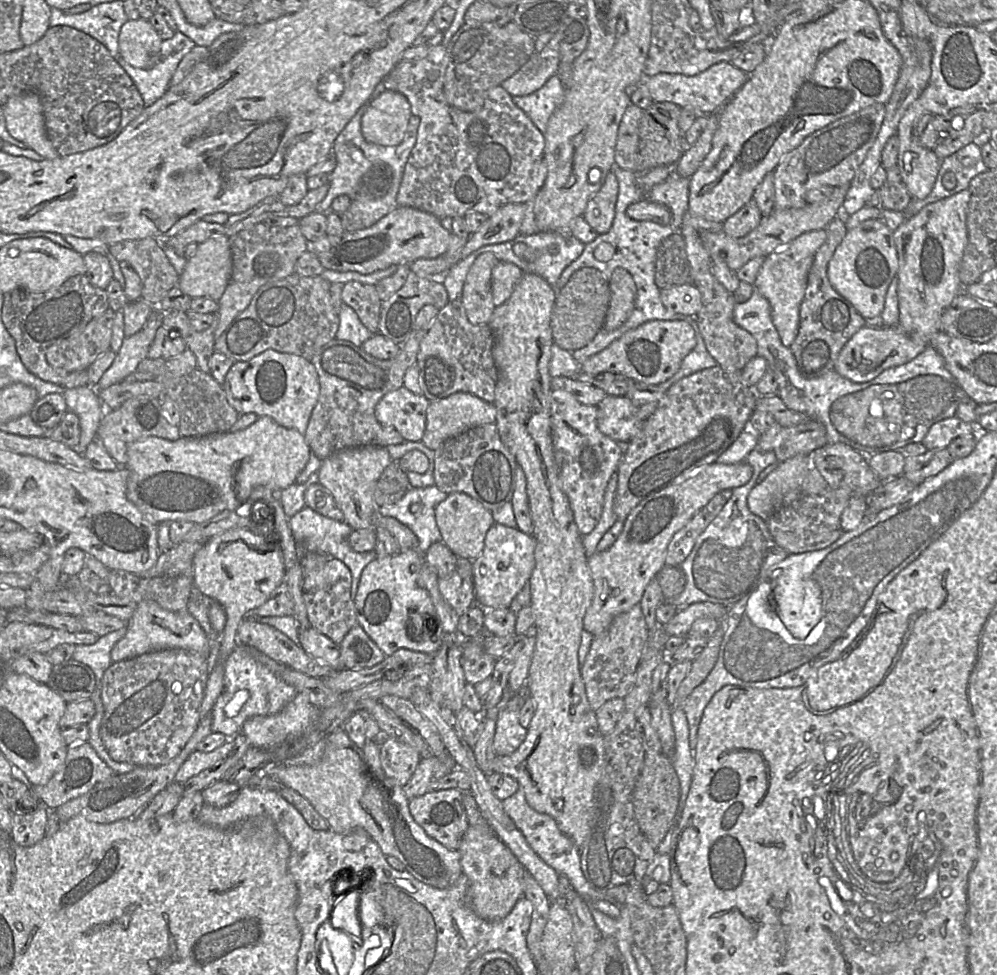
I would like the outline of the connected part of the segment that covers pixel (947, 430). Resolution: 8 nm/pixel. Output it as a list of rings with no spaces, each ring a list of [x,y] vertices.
[[[953,416],[930,427],[922,444],[927,450],[943,449],[957,437],[974,434],[978,436],[980,432],[975,423],[967,423]]]

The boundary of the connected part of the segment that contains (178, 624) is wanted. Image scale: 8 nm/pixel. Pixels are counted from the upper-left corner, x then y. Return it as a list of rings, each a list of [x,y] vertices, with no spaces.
[[[144,600],[136,606],[133,616],[127,623],[125,635],[111,650],[112,662],[166,649],[190,650],[205,656],[207,659],[211,652],[212,641],[199,622],[187,611],[171,612],[161,608],[155,601]]]

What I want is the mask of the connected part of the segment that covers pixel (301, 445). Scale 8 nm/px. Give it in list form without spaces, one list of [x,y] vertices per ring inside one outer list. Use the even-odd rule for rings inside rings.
[[[261,416],[246,429],[235,432],[180,437],[175,441],[150,436],[128,444],[127,462],[124,466],[128,470],[127,496],[157,525],[177,520],[199,524],[225,510],[236,510],[258,486],[281,492],[295,483],[311,453],[304,434],[297,429],[286,428],[267,416]]]

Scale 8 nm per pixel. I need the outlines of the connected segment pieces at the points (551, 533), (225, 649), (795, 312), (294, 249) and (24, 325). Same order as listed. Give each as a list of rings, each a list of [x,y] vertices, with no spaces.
[[[523,273],[514,291],[508,300],[502,305],[496,307],[489,327],[493,333],[493,347],[492,354],[497,369],[497,382],[495,386],[494,405],[496,407],[495,425],[504,445],[515,456],[518,464],[522,468],[526,478],[526,491],[528,496],[528,503],[530,515],[533,523],[532,536],[536,540],[535,548],[535,567],[529,578],[527,585],[530,587],[531,601],[530,606],[534,615],[534,627],[536,629],[535,646],[529,668],[529,674],[526,681],[526,687],[529,691],[529,696],[535,704],[534,716],[527,728],[527,735],[521,745],[515,752],[505,756],[496,756],[491,763],[491,771],[505,774],[514,778],[518,784],[519,789],[524,792],[527,803],[536,811],[550,815],[556,821],[560,831],[562,831],[572,842],[582,847],[587,833],[590,829],[592,802],[594,800],[595,789],[599,784],[599,779],[602,775],[605,764],[605,750],[604,750],[604,735],[598,729],[596,711],[592,710],[586,696],[585,685],[581,676],[581,665],[578,659],[578,650],[581,643],[583,628],[583,619],[586,611],[591,605],[594,596],[594,584],[591,575],[591,570],[588,566],[588,557],[583,546],[583,535],[578,531],[577,525],[574,521],[573,513],[567,495],[563,491],[558,465],[554,456],[553,441],[551,434],[551,414],[550,414],[550,394],[552,391],[551,381],[552,377],[549,374],[549,363],[551,359],[551,348],[554,344],[552,330],[550,325],[551,313],[556,299],[556,289],[549,284],[544,278],[534,273]]]
[[[234,528],[210,538],[202,544],[193,560],[193,584],[202,594],[218,601],[224,608],[227,622],[218,637],[218,670],[224,678],[224,663],[237,647],[237,629],[241,621],[266,602],[274,589],[284,581],[284,559],[277,541],[256,534],[245,528]]]
[[[819,229],[806,232],[796,237],[782,248],[764,258],[757,274],[754,289],[765,297],[771,307],[772,322],[783,345],[789,347],[794,341],[799,328],[799,308],[807,286],[808,273],[814,255],[826,240],[826,230]]]
[[[264,222],[256,223],[230,236],[229,242],[232,254],[232,275],[223,295],[218,300],[218,325],[214,332],[216,340],[249,306],[253,296],[263,285],[295,273],[298,258],[308,248],[308,241],[298,224],[281,227],[270,226]]]
[[[79,274],[44,292],[16,288],[5,293],[1,317],[26,369],[45,382],[72,389],[90,385],[88,370],[67,371],[64,350],[71,338],[108,308],[106,290],[93,286],[86,274]]]

